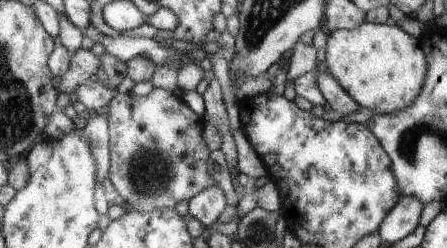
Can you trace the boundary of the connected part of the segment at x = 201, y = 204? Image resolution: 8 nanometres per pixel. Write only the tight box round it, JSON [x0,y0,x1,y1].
[187,185,227,228]

